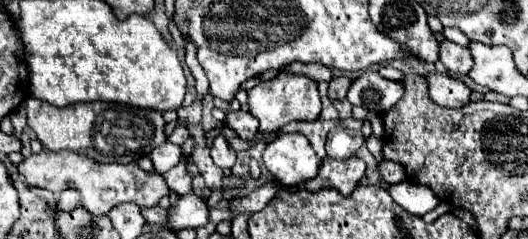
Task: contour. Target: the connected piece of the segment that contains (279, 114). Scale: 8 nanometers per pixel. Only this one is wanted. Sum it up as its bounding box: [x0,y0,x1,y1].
[248,74,322,134]

